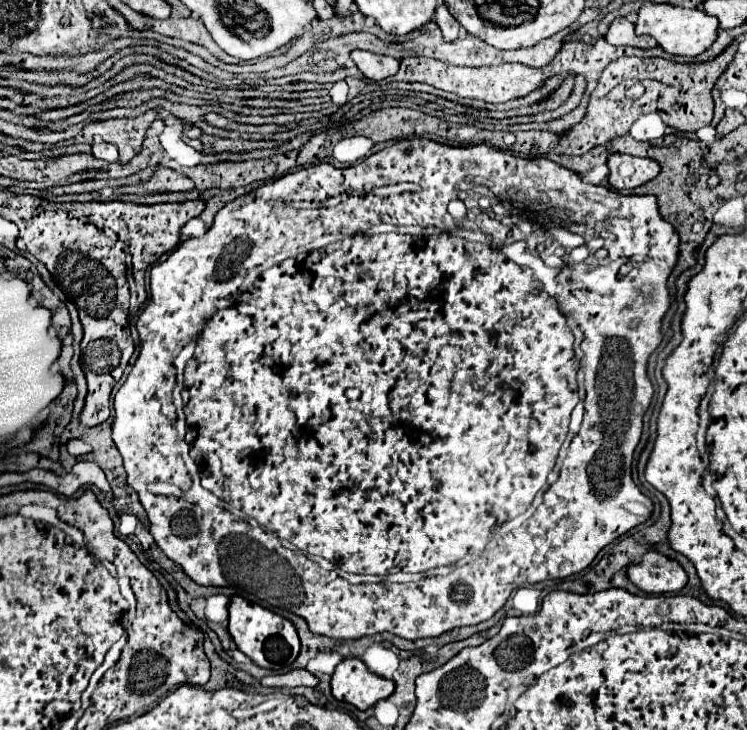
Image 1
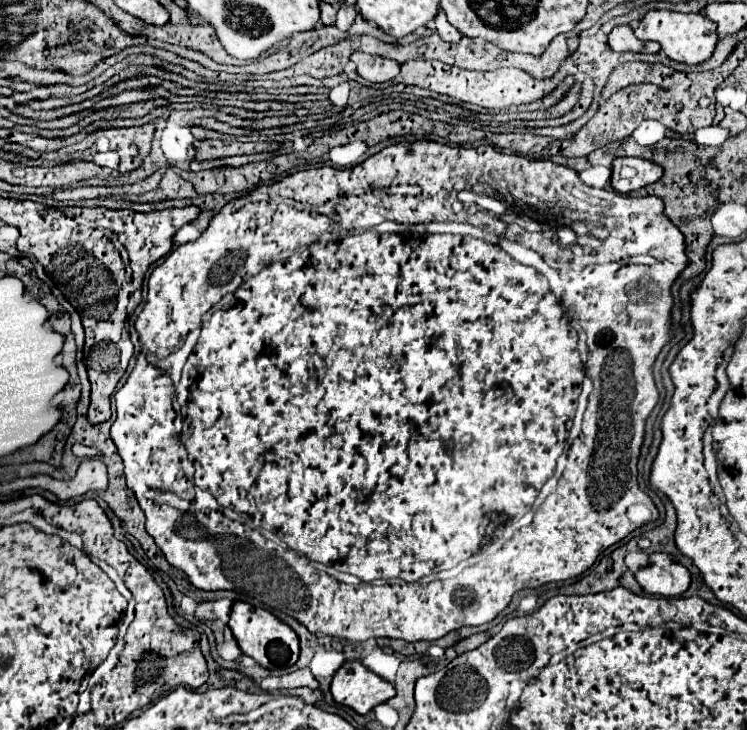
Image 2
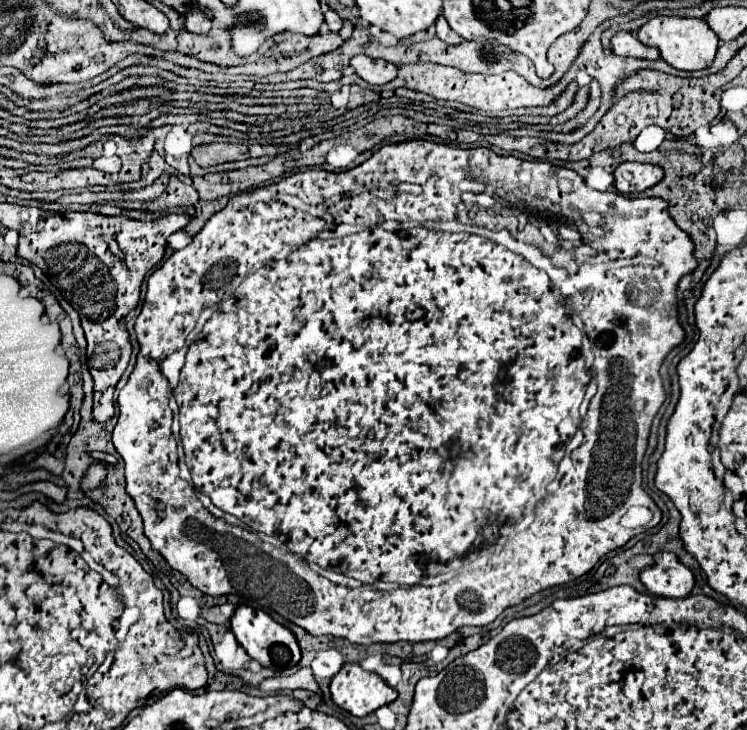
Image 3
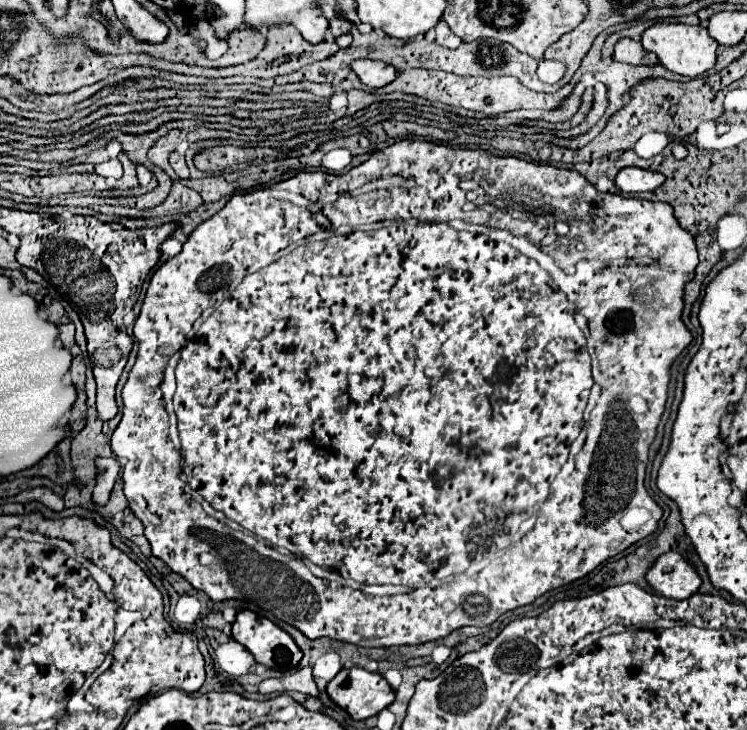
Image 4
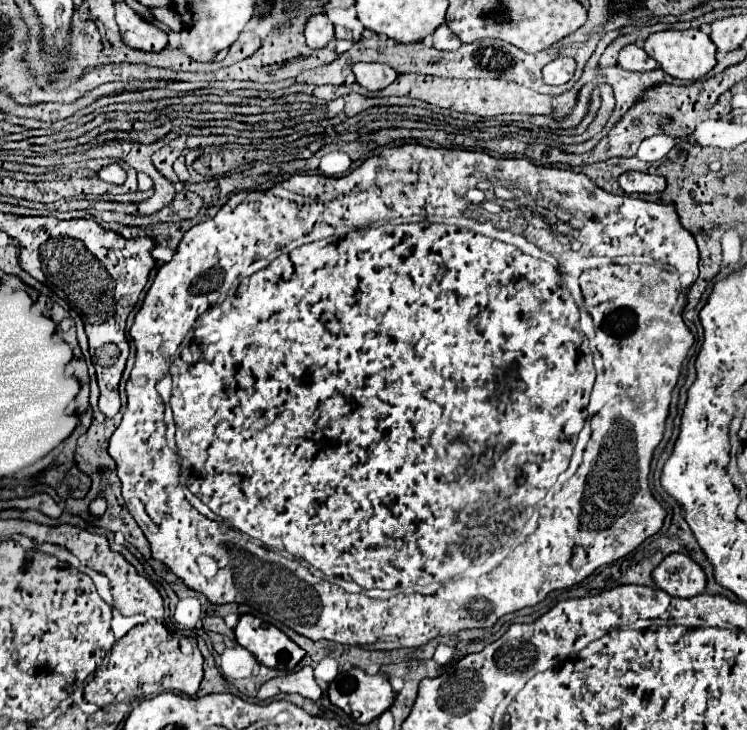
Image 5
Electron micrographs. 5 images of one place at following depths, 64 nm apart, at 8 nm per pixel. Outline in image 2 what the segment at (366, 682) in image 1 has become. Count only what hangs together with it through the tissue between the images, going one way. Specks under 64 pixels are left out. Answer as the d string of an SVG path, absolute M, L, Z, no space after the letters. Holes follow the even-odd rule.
M358 660L344 662L332 678L332 696L338 704L352 708L358 714L368 714L382 702L396 696L390 682L382 680Z

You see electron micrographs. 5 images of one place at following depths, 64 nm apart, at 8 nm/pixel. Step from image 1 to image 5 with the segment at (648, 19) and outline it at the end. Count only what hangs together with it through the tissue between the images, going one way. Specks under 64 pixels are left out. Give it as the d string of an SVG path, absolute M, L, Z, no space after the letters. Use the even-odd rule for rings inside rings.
M664 30L650 34L644 44L644 50L660 64L660 68L668 76L678 80L700 80L716 66L716 46L702 30Z

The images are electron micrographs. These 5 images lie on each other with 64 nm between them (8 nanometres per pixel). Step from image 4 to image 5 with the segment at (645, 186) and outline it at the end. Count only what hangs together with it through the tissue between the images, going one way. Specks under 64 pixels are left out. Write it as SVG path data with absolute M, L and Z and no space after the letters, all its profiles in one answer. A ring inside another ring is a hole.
M626 172L618 178L618 184L626 194L656 194L666 188L666 178L644 172Z

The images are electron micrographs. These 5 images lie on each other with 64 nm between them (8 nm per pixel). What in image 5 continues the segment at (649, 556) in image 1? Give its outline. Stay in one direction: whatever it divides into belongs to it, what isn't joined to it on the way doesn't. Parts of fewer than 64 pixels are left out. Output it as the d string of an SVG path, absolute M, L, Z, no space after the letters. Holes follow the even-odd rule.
M686 554L666 556L652 576L660 590L678 598L698 596L706 588L704 570Z

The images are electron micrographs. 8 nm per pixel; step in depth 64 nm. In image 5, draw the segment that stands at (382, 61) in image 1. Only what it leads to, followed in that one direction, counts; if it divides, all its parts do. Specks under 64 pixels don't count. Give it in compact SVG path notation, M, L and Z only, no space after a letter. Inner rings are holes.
M358 62L352 66L352 72L358 80L358 84L362 88L366 88L368 92L376 92L376 90L384 90L386 86L390 86L396 80L396 72L386 66L386 64L378 64L378 62Z

